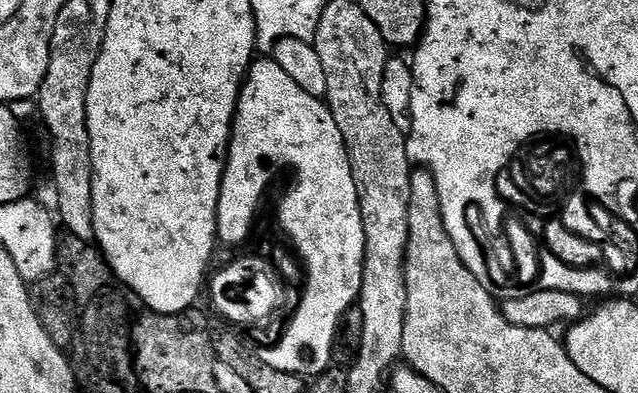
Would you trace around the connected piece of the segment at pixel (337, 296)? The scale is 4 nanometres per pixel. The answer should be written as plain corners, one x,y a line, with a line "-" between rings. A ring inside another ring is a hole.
259,56
247,69
247,79
243,81
239,103
235,109
235,122
231,125
231,142
227,145
227,166
223,170
215,225
215,233
222,245
224,242
227,246
242,247
245,236
256,229
255,217
259,214
259,205
262,204
271,181
282,170
292,170
295,173
295,183
284,192
283,199
279,202
278,229
299,242
299,250
303,250
303,258
307,258
307,266
311,266
311,278
307,281
311,286
311,294
307,294
307,302
303,302
303,314
295,318
295,326
291,326
287,342
283,342
279,350
262,350
259,356
271,362
273,368
281,368
281,372
318,376
332,365
331,349
339,321
348,308
358,303
361,292
365,228
361,224
357,184
351,175
341,128
337,128
337,120
333,120
333,112
326,101
304,92
281,69
281,64
275,62
274,57

